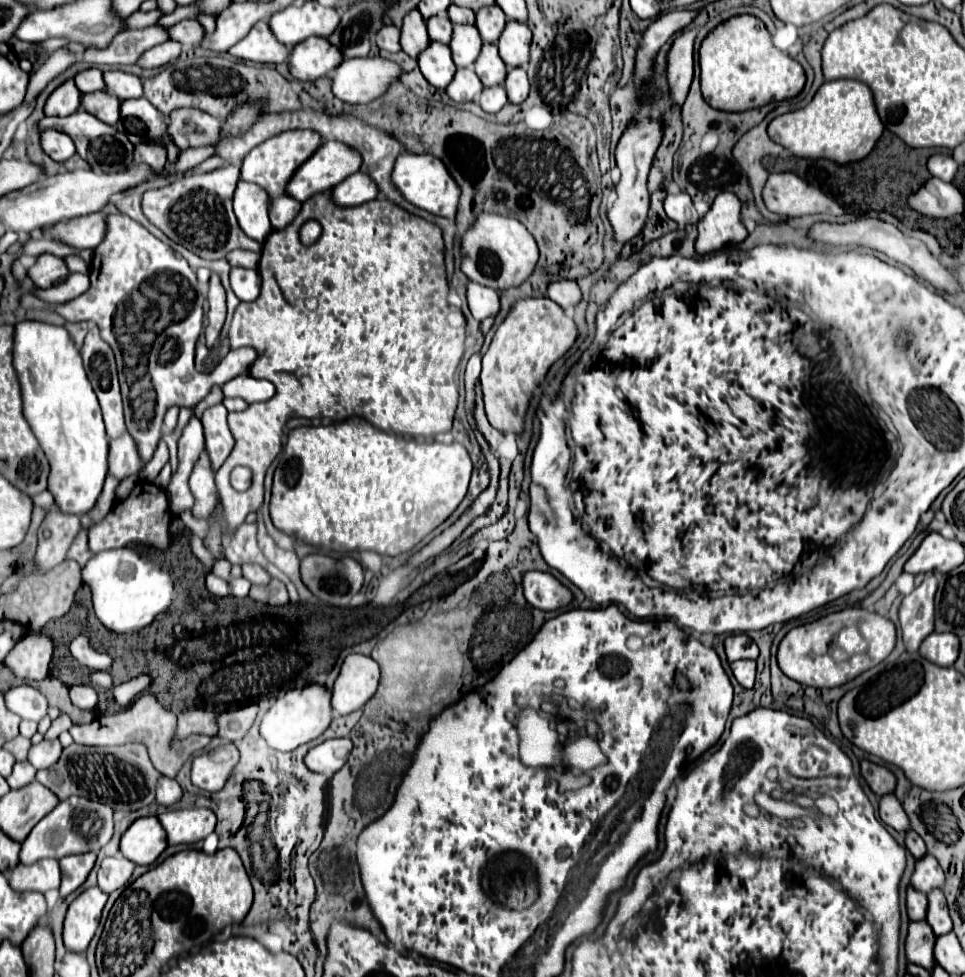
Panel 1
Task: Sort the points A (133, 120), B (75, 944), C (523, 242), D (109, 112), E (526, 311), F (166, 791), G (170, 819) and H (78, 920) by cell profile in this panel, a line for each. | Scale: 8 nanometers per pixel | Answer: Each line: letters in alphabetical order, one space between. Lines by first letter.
A
B H
C
D
E
F
G

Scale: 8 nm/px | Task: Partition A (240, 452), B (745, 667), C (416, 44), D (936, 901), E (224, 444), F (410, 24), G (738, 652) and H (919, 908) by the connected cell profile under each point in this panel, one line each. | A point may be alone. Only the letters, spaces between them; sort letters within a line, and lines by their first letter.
A
B
C F
D
E
G
H

